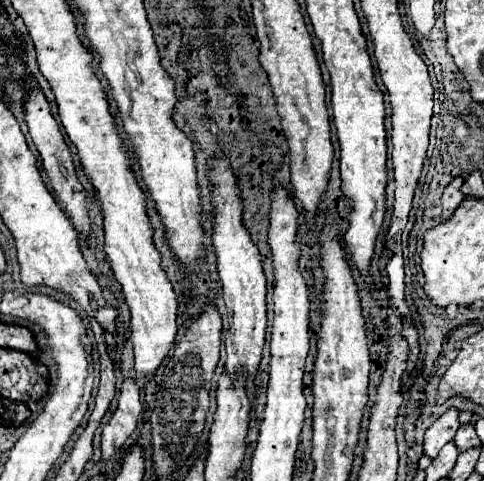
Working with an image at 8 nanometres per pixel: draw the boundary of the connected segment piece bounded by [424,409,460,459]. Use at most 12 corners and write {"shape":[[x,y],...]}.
{"shape":[[448,409],[424,433],[424,455],[434,459],[454,439],[458,411]]}

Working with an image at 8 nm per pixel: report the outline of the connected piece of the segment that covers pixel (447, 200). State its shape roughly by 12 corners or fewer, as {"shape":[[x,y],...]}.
{"shape":[[456,179],[442,193],[442,219],[454,215],[464,195],[464,179]]}

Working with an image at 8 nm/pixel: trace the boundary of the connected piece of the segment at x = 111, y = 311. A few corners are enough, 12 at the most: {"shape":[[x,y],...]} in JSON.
{"shape":[[92,301],[96,321],[110,333],[116,333],[114,307],[98,307]]}

